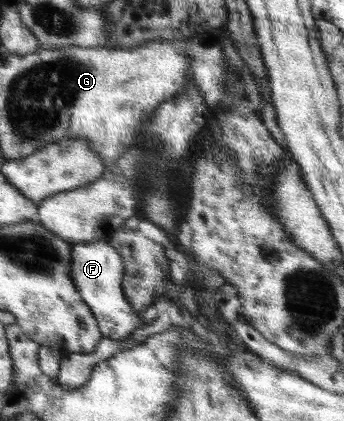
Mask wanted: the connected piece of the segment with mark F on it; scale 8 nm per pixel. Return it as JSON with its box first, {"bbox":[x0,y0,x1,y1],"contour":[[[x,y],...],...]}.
{"bbox":[71,239,146,342],"contour":[[[106,239],[96,241],[73,243],[71,246],[71,280],[73,280],[77,291],[83,298],[83,301],[90,307],[97,326],[104,338],[116,340],[116,342],[126,342],[132,338],[132,334],[140,327],[146,326],[142,323],[140,312],[134,312],[128,302],[126,302],[122,290],[122,277],[124,276],[124,263],[120,253]]]}

